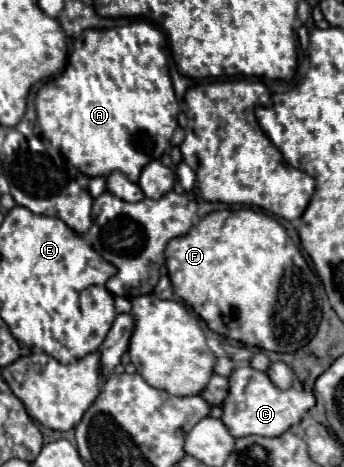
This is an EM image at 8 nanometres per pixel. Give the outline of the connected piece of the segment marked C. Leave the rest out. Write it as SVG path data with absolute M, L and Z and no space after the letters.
M238 365L228 375L228 395L222 403L222 423L234 437L262 435L276 437L288 431L292 425L300 423L306 411L316 403L314 393L306 391L302 385L280 391L272 385L266 373L252 369L250 365Z

